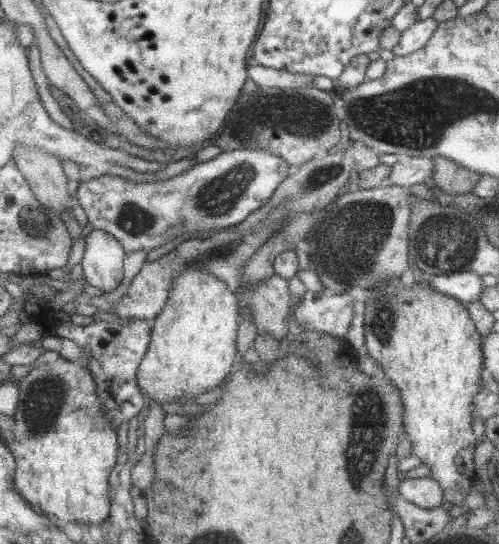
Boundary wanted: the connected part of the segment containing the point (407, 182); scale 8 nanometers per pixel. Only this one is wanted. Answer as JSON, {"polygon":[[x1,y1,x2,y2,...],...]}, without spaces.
{"polygon":[[408,157,403,162,395,162,390,166,383,185,396,184,409,188,412,184,423,183,431,171,432,164,429,158]]}

